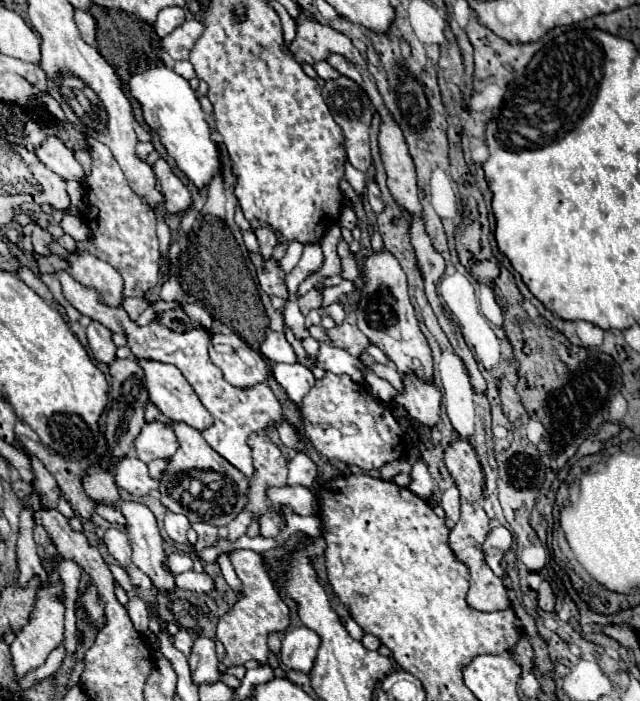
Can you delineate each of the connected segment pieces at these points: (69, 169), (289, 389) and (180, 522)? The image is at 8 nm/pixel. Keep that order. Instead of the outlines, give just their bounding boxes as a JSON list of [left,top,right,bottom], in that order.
[[34,135,84,183],[272,363,316,403],[164,511,190,543]]

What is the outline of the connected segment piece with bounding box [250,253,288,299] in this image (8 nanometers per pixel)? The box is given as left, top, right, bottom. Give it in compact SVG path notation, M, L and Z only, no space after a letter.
M252 253L252 263L256 265L258 269L258 281L260 281L260 287L270 295L270 297L282 297L286 299L288 297L288 291L286 291L286 285L284 285L284 277L286 273L282 271L282 267L270 259L270 261L264 261L260 253Z

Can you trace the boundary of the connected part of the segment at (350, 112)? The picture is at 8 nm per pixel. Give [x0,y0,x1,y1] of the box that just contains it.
[322,77,374,171]

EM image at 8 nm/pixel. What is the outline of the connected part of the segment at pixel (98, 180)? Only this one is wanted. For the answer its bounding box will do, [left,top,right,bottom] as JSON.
[78,137,160,297]

